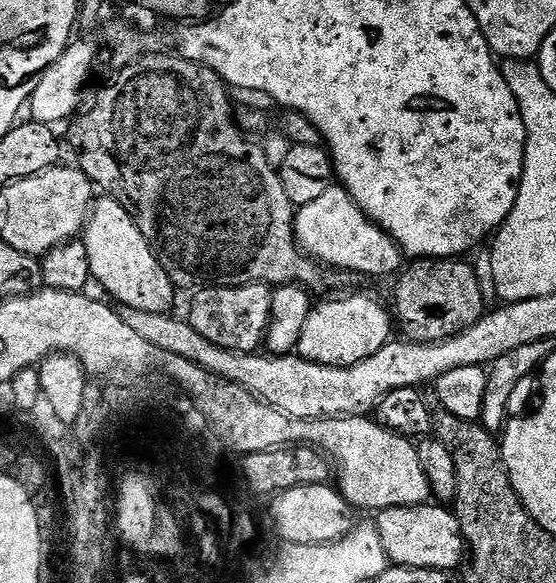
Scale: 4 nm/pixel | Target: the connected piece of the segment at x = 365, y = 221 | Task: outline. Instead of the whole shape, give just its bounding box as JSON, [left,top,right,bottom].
[293,184,402,279]

